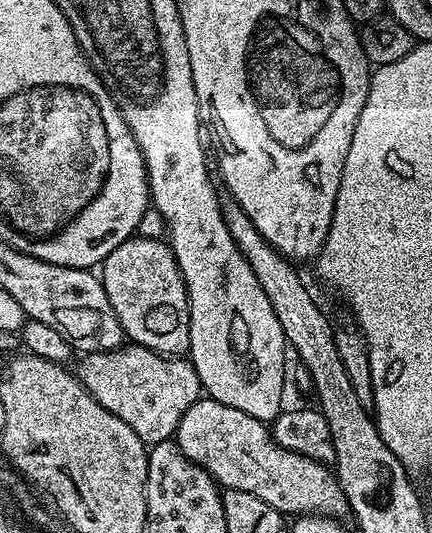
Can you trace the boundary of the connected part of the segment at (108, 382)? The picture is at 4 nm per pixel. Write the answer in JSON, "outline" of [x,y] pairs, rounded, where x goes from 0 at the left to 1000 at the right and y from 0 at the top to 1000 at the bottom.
{"outline":[[[282,645],[266,657],[199,664],[185,675],[174,700],[201,735],[211,735],[248,773],[275,780],[338,833],[394,827],[414,788],[424,788],[424,773],[470,739],[461,705],[428,668],[384,668],[336,649]]]}

